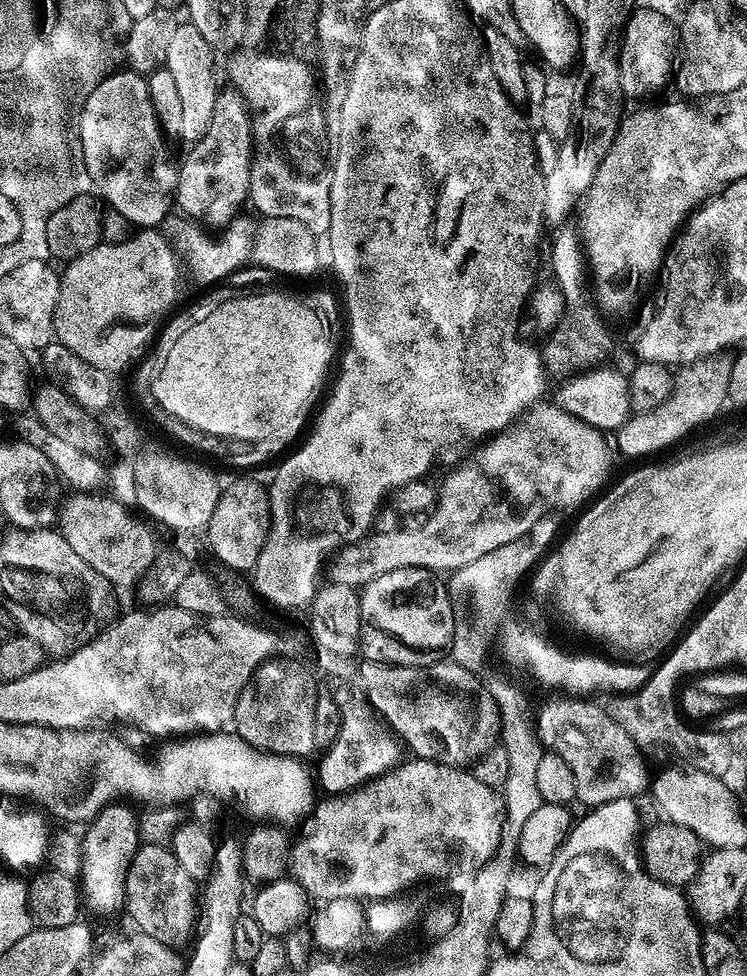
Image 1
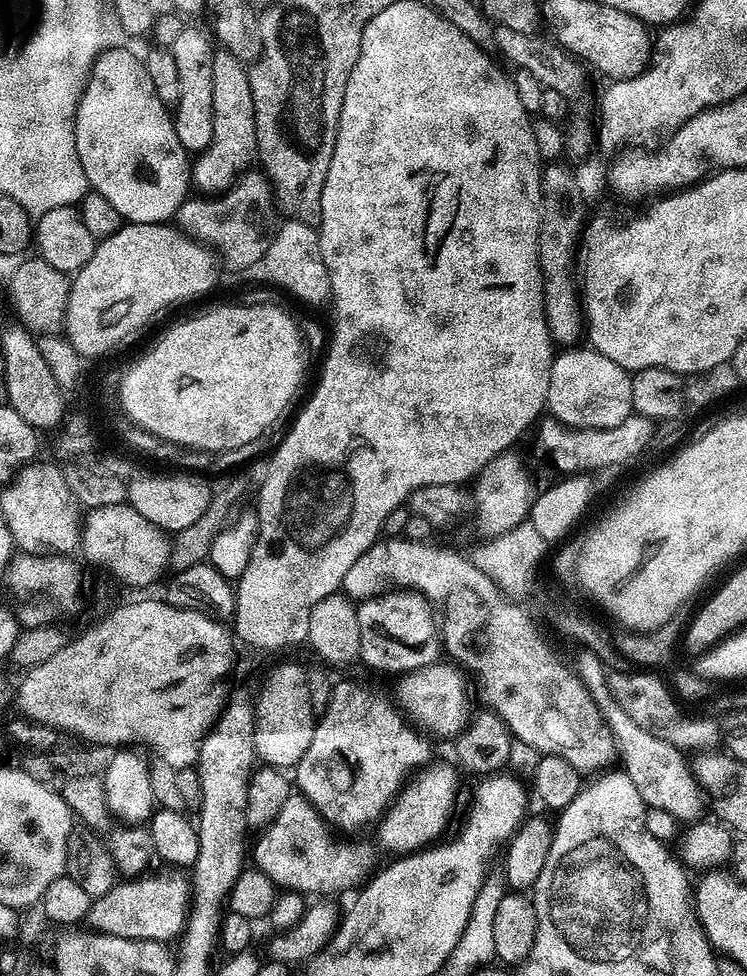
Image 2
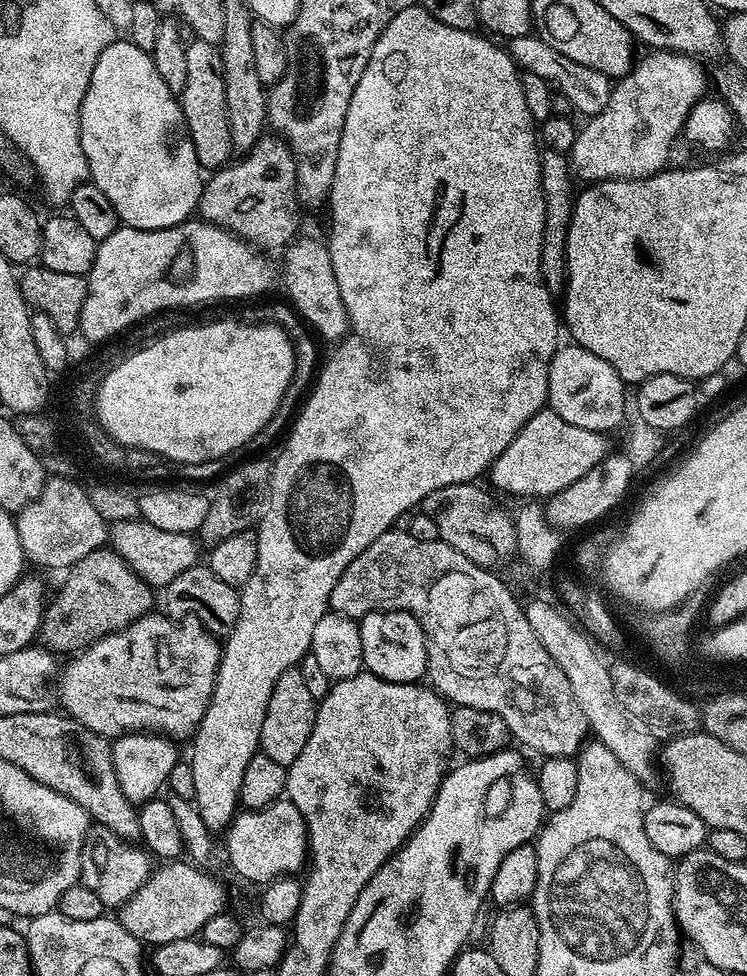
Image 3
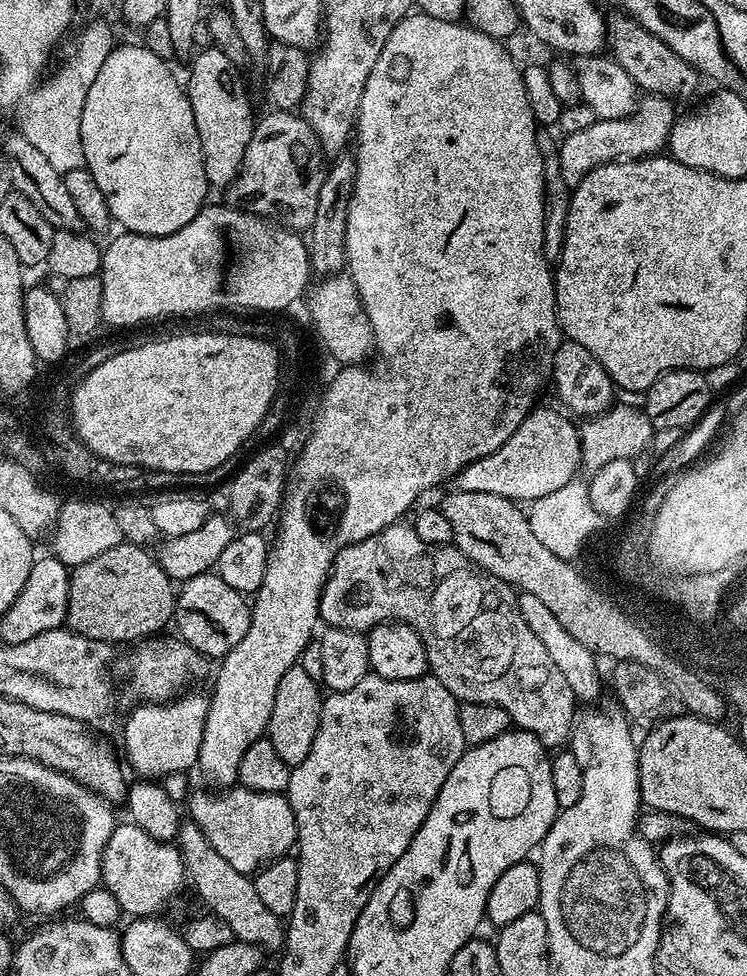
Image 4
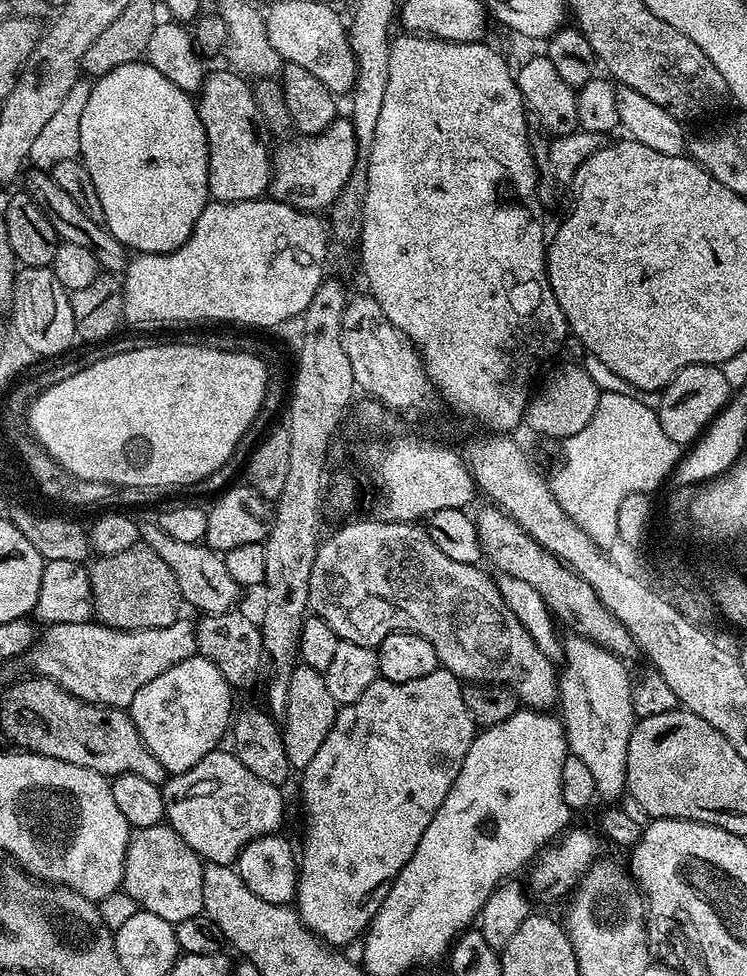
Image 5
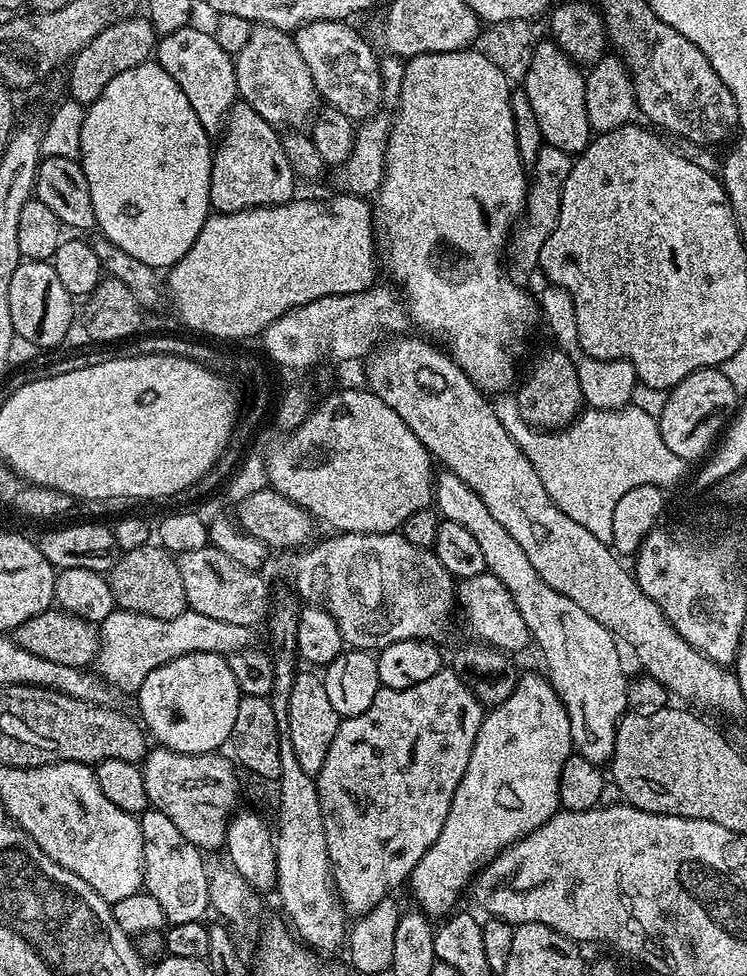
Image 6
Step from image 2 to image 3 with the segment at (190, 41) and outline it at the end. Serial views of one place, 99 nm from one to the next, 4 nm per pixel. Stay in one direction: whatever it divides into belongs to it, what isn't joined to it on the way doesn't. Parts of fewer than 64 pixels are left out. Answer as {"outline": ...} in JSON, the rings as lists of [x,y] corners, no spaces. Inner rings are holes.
{"outline":[[[193,39],[193,44],[186,47],[186,84],[184,91],[179,94],[180,109],[184,112],[184,121],[188,127],[190,138],[194,142],[194,154],[198,154],[198,162],[201,169],[217,170],[229,163],[228,154],[232,152],[232,139],[230,138],[230,124],[228,122],[228,111],[226,110],[226,82],[222,70],[222,58],[220,49],[199,39]]]}

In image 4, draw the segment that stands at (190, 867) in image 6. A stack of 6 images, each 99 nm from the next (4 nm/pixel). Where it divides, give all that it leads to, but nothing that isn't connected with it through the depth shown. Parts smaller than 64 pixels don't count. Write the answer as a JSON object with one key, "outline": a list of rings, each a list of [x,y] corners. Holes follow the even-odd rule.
{"outline":[[[117,823],[102,850],[100,879],[103,887],[118,898],[118,906],[125,917],[153,917],[186,884],[184,859],[175,843],[150,838],[146,830],[134,823]]]}

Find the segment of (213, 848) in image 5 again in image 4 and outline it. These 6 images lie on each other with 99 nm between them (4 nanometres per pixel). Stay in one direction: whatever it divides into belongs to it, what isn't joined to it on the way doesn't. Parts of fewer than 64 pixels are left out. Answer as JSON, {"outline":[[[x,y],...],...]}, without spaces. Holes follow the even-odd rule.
{"outline":[[[239,786],[219,794],[208,792],[196,792],[189,798],[188,812],[192,815],[189,817],[191,823],[197,824],[202,834],[210,838],[210,846],[214,846],[234,870],[256,874],[273,860],[287,857],[297,847],[296,815],[287,795],[262,794]]]}

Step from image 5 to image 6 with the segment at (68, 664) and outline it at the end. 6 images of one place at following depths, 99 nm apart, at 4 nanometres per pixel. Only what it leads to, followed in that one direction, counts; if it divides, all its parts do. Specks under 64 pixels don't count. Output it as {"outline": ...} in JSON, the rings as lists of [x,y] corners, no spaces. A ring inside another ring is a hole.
{"outline":[[[117,610],[111,612],[98,626],[100,649],[94,661],[94,668],[105,684],[117,693],[139,693],[142,682],[150,670],[158,670],[166,662],[179,656],[195,652],[219,652],[231,654],[253,643],[252,628],[234,626],[234,622],[218,622],[206,614],[186,611],[178,618],[154,618],[137,612]]]}

